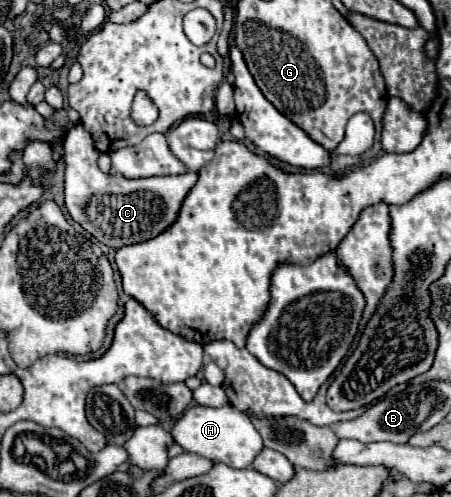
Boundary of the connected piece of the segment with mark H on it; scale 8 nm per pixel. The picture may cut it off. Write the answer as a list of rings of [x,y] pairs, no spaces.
[[[232,404],[222,408],[206,408],[206,406],[190,406],[172,426],[170,430],[176,444],[180,444],[186,452],[200,454],[212,462],[224,462],[232,468],[248,468],[256,454],[262,450],[262,438],[252,426],[248,414],[236,410]]]

